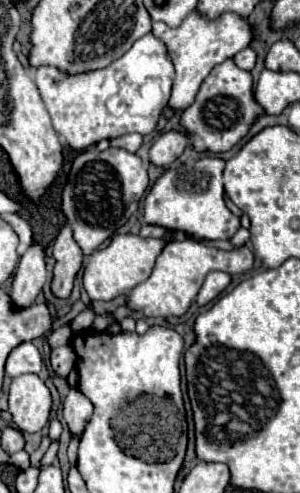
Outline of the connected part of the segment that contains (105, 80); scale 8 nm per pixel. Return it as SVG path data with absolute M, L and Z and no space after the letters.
M146 34L136 40L122 58L102 70L62 78L58 84L56 76L66 74L52 66L42 66L34 72L40 96L52 116L54 130L70 148L86 150L104 138L112 140L132 132L142 136L150 134L168 104L174 66L166 54L166 46L152 34Z

